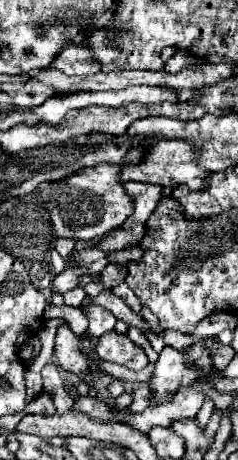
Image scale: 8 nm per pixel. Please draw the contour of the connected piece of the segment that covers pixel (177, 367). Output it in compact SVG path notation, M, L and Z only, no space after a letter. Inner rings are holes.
M166 347L160 353L160 359L156 361L154 377L150 379L150 387L154 391L152 403L164 403L176 389L186 387L194 381L208 381L208 379L210 375L200 373L196 367L188 365L186 355L182 351Z

